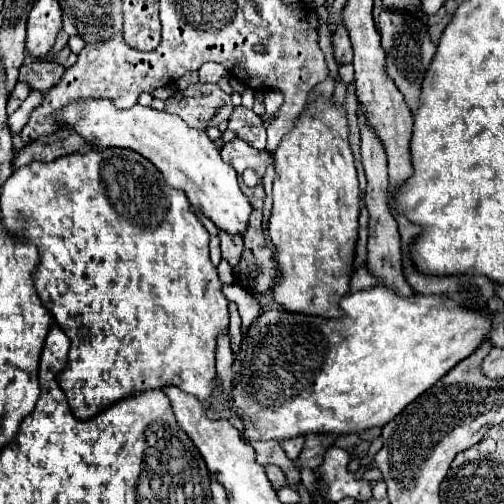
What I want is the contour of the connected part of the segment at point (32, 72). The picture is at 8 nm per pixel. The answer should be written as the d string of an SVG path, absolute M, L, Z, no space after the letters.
M35 61L31 65L21 65L21 69L19 69L19 81L31 85L31 89L47 91L49 87L53 87L61 79L63 71L65 69L59 63Z

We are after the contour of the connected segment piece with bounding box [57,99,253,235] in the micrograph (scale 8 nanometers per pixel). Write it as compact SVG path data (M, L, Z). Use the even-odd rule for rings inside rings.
M85 99L73 101L61 109L57 121L75 129L85 141L95 143L97 147L123 147L137 151L163 173L169 185L187 195L195 213L203 213L229 235L245 233L253 207L239 187L235 169L221 159L219 149L207 133L189 127L181 117L141 105L119 111L109 99Z

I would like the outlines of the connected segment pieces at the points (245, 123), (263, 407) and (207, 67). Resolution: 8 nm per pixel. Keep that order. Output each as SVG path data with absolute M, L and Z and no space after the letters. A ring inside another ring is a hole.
M235 107L235 113L229 119L229 127L223 133L223 141L231 141L231 139L243 139L245 143L257 147L257 149L265 149L265 141L267 141L267 133L263 127L263 121L245 107Z
M385 285L349 293L341 301L347 317L323 319L287 311L263 311L243 337L241 351L235 357L237 377L235 403L249 417L245 439L293 439L307 433L361 433L371 427L387 425L411 401L433 387L459 361L467 359L483 341L487 341L493 315L471 311L445 295L399 297Z
M205 63L199 69L199 81L207 81L207 83L219 83L219 79L225 75L229 75L229 71L219 63Z

